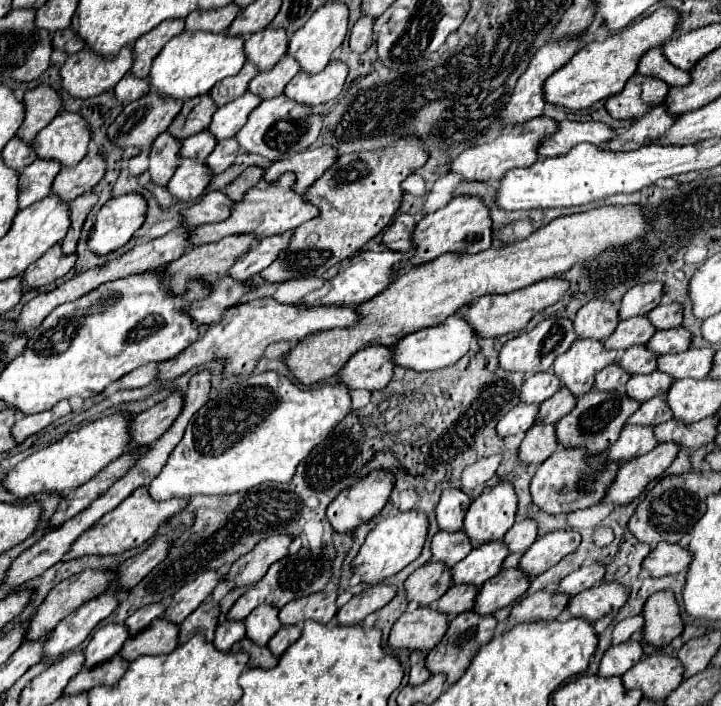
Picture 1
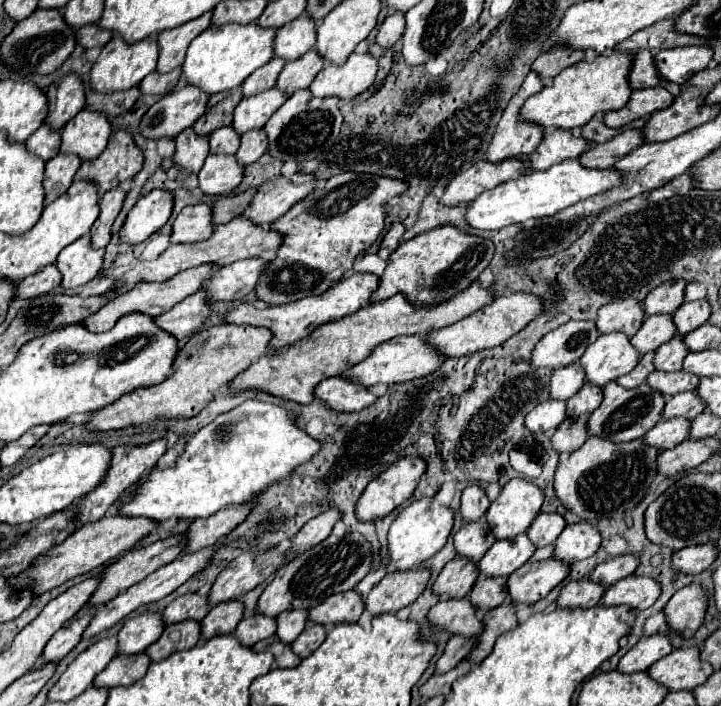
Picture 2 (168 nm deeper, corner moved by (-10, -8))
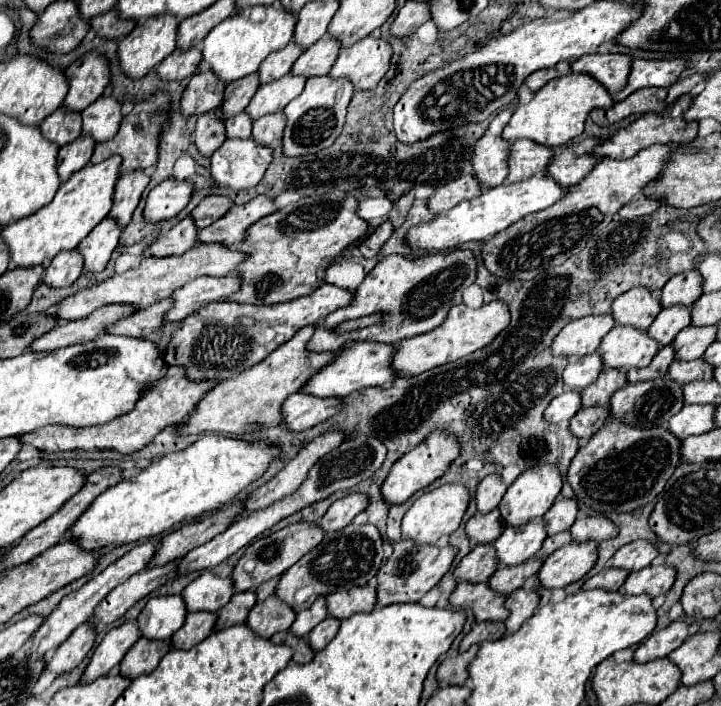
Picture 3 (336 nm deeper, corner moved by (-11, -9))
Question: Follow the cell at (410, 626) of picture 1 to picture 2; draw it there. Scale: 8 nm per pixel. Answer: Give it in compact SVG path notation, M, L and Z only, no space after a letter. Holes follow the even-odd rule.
M466 598L440 600L430 610L428 618L438 626L448 628L452 634L460 634L460 636L466 636L466 638L478 636L484 630L482 618L476 616L476 608Z

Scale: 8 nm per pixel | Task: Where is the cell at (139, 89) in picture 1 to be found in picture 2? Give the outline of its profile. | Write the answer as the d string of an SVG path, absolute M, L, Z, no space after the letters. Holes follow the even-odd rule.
M180 66L174 68L174 72L168 72L168 74L160 74L160 72L150 72L142 82L140 82L140 90L144 94L156 94L156 96L164 96L168 92L172 92L180 80L182 72L180 72Z

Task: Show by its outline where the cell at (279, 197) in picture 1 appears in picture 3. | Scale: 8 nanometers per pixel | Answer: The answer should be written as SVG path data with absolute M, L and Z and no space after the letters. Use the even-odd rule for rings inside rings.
M199 243L197 247L189 249L183 255L169 255L169 257L143 257L141 265L137 269L131 269L127 273L121 275L113 275L111 279L91 287L91 289L83 289L67 299L61 301L61 307L57 311L57 317L61 319L79 319L79 317L87 317L91 315L97 307L109 305L109 303L131 303L137 307L151 307L153 303L171 297L173 291L181 289L185 283L193 281L195 277L201 275L213 275L213 277L221 277L223 273L231 273L239 267L239 263L243 263L247 259L247 255L239 249L229 249L225 245L217 245L217 243Z

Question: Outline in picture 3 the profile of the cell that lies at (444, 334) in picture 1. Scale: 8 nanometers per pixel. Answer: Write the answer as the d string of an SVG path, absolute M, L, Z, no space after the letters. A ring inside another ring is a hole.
M359 341L355 345L347 345L347 349L343 349L331 361L331 365L321 369L321 373L315 373L315 377L311 377L307 381L303 391L313 393L317 397L333 397L333 395L347 397L353 391L385 385L387 381L395 381L397 379L397 373L393 369L395 351L397 351L395 345L387 345L387 343L379 343L379 341Z

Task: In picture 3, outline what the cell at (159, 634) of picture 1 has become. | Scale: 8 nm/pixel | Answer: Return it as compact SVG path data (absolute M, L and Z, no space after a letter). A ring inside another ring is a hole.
M199 611L199 613L187 613L183 627L173 633L171 637L171 647L173 649L191 649L193 645L197 645L199 641L203 641L215 625L215 615L207 613L207 611Z

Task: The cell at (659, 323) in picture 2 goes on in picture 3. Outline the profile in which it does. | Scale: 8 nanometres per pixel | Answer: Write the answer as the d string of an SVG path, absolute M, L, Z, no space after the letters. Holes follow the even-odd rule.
M681 305L667 307L667 309L659 311L659 315L655 317L655 321L647 329L647 335L651 339L655 339L661 347L665 347L689 323L691 323L691 309L689 307L681 307Z

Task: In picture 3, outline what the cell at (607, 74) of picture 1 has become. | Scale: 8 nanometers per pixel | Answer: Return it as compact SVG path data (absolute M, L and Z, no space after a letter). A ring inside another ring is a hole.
M571 73L557 79L551 79L543 89L535 93L535 97L525 103L517 105L511 121L503 129L503 139L531 139L541 145L563 145L569 139L583 133L583 125L591 113L591 109L609 109L615 105L613 95L589 73Z

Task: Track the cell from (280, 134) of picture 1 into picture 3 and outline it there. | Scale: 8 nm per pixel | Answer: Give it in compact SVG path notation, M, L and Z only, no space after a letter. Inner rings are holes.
M329 75L307 79L303 93L283 109L287 119L283 129L283 155L301 157L331 147L341 135L345 123L345 109L351 101L351 91L353 89L349 81L331 81Z

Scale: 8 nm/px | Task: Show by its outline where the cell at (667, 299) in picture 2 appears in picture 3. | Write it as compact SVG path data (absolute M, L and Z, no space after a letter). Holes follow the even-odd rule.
M685 271L673 275L661 289L661 307L685 305L691 307L701 295L701 275L697 271Z

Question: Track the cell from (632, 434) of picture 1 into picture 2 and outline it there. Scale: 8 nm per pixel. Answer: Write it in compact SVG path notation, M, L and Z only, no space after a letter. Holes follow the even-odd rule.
M674 418L674 420L662 420L658 422L646 436L646 444L656 446L660 450L674 448L676 444L688 440L690 434L690 422L686 418Z

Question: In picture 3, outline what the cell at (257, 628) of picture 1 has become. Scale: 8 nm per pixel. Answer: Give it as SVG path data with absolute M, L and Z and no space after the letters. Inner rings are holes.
M319 597L309 609L299 611L293 625L291 625L291 633L295 637L305 637L317 623L321 623L327 617L327 609L325 609L325 599Z

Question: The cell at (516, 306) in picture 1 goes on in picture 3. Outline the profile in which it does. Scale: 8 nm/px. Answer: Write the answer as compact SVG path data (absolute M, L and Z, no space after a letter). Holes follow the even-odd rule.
M499 299L485 303L479 309L467 307L465 303L455 305L455 309L451 309L451 313L443 321L443 325L439 325L437 329L433 329L429 333L423 333L423 335L417 335L417 337L411 337L411 339L405 339L399 343L399 349L393 357L395 371L399 373L399 377L407 375L407 373L417 375L425 369L433 369L443 363L457 361L461 357L489 345L509 325L509 321L511 321L509 305Z

